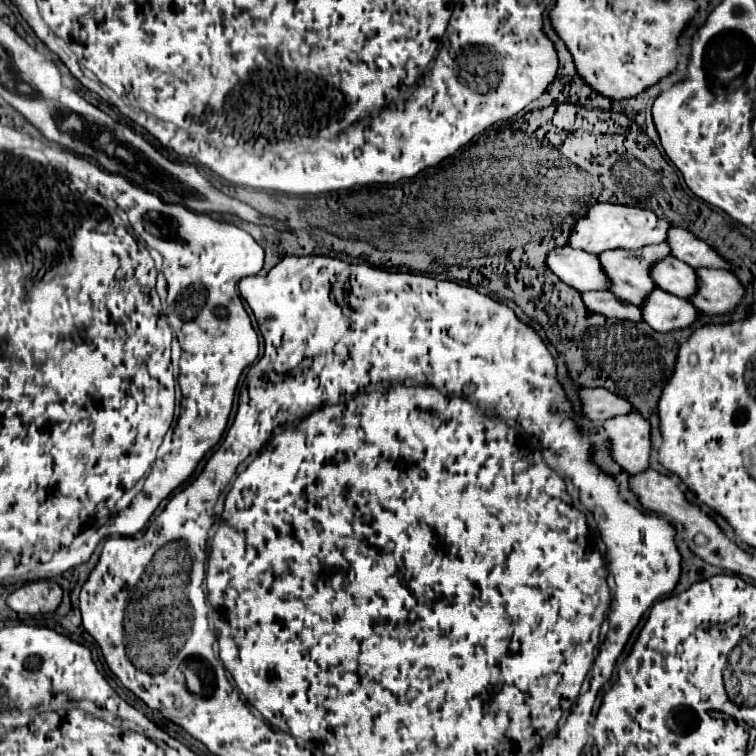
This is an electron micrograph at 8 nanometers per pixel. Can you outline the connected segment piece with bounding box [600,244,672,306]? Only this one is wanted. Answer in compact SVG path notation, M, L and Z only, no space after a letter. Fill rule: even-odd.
M646 246L646 250L608 250L608 254L600 254L600 262L604 270L610 274L614 282L612 294L632 302L634 306L642 306L646 296L656 290L650 272L652 266L670 254L670 246Z

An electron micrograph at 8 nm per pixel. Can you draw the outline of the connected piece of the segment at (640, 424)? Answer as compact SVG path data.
M628 414L606 420L604 434L612 440L614 460L630 474L640 474L650 468L652 432L650 422L642 414Z

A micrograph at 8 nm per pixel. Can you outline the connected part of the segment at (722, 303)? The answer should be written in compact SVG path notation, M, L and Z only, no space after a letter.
M696 270L700 278L700 290L690 302L706 312L716 316L734 314L746 296L744 284L726 270Z

